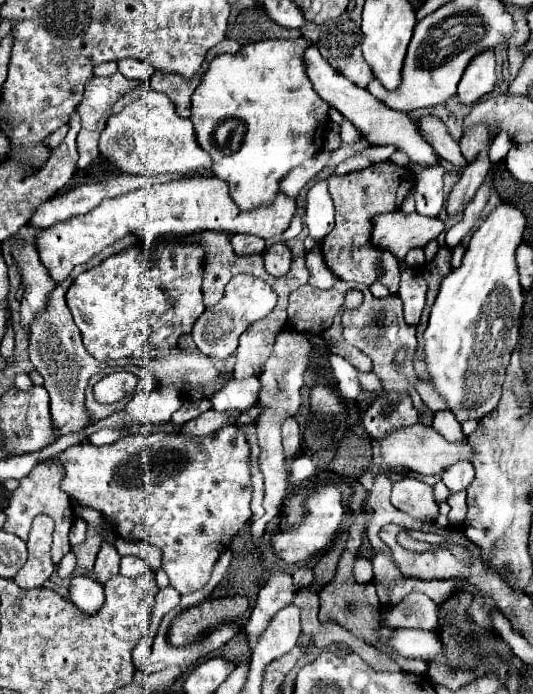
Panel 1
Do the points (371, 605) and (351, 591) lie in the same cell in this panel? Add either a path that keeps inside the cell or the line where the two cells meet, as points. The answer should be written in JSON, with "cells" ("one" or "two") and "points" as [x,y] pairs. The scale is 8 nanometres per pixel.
{"cells":"one","points":[[359,606]]}

